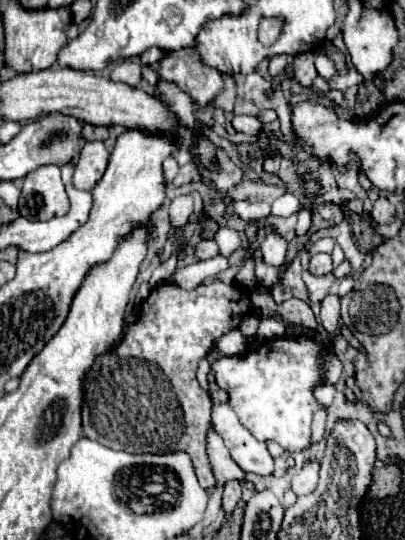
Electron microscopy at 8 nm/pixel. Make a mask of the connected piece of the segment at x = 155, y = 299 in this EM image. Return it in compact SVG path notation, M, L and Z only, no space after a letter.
M219 279L207 285L197 285L191 291L181 289L175 283L157 285L143 301L139 317L131 323L123 339L105 355L101 355L85 379L83 399L83 433L89 439L99 439L101 445L127 453L167 453L187 451L191 455L199 483L205 489L213 489L215 475L207 461L207 429L211 429L211 397L201 389L195 373L199 361L215 347L215 343L237 329L243 313L239 299L231 295L243 295L239 287L227 285Z

